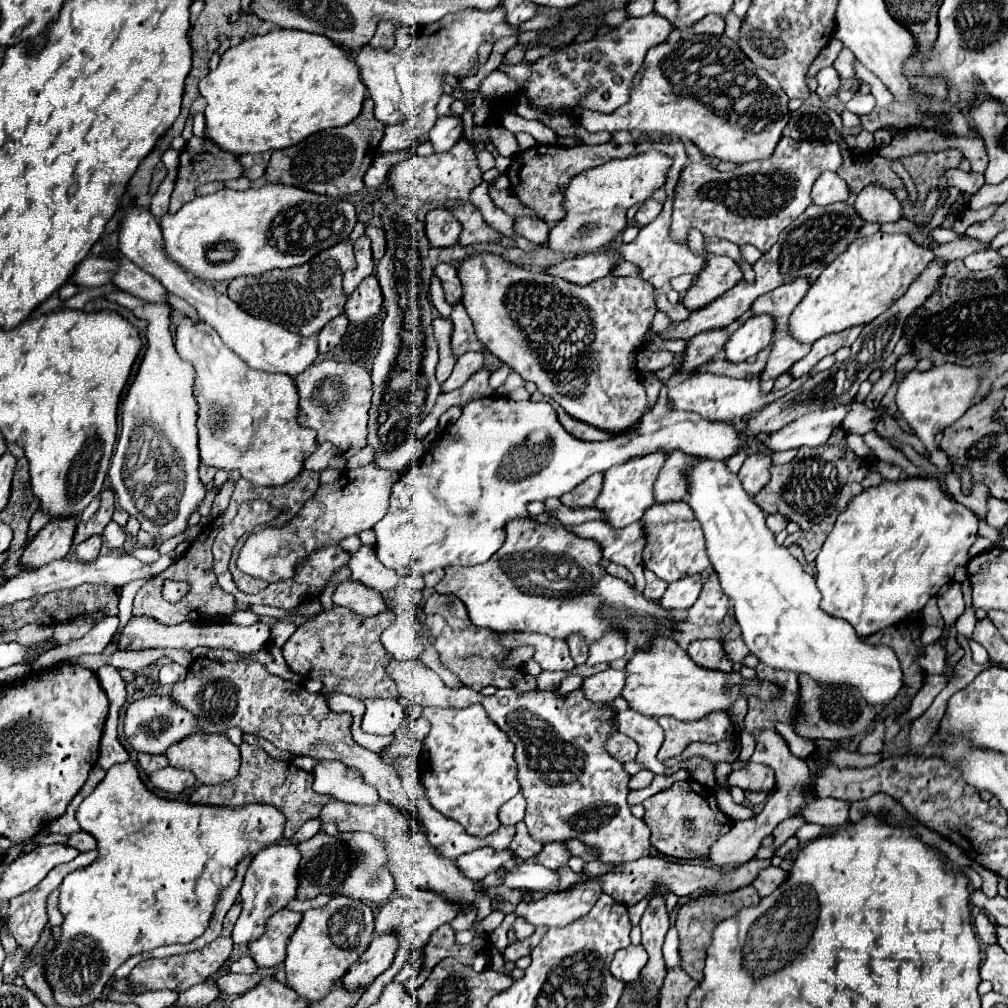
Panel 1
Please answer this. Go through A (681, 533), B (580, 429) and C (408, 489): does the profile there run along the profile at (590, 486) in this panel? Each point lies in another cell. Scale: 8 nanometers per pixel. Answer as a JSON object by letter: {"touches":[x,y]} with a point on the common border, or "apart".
{"A":"apart","B":"apart","C":{"touches":[580,483]}}

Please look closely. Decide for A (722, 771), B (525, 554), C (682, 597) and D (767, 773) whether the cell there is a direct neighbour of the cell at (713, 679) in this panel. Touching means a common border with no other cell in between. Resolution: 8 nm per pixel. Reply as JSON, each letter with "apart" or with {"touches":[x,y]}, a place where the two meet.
{"A":"apart","B":{"touches":[649,644]},"C":"apart","D":"apart"}

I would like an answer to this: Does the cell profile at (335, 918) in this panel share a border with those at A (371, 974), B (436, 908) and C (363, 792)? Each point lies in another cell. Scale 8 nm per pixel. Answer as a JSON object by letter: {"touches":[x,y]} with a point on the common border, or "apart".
{"A":{"touches":[356,959]},"B":{"touches":[374,924]},"C":"apart"}

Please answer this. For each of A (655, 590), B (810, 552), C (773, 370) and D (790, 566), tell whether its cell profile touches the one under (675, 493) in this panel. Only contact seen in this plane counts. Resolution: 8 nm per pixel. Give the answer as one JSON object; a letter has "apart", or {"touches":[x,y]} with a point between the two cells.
{"A":"apart","B":"apart","C":"apart","D":{"touches":[684,478]}}

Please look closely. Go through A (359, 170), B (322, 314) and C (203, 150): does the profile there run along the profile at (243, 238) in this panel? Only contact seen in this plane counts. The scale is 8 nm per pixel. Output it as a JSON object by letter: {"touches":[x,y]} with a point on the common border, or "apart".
{"A":{"touches":[305,190]},"B":{"touches":[291,266]},"C":{"touches":[181,206]}}

